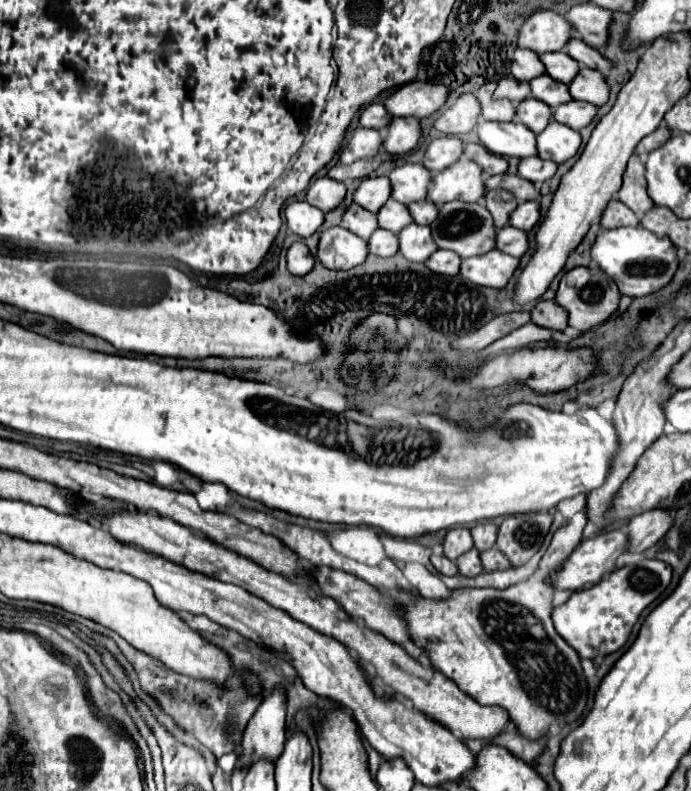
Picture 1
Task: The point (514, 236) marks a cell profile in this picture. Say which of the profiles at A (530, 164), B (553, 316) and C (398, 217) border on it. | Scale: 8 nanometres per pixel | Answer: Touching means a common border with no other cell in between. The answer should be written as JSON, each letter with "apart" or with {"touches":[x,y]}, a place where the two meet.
{"A":"apart","B":"apart","C":"apart"}

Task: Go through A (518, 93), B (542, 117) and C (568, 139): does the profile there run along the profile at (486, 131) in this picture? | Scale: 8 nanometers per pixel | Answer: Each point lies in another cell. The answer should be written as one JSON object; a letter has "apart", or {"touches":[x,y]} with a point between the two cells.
{"A":"apart","B":{"touches":[526,126]},"C":{"touches":[536,145]}}

